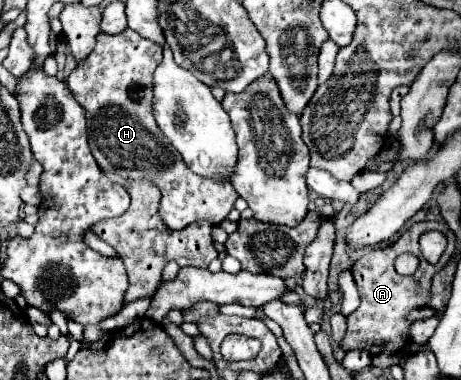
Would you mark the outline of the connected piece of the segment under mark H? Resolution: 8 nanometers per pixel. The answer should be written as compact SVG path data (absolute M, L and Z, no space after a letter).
M131 28L113 36L99 34L93 52L85 60L79 60L75 70L69 74L67 86L73 92L75 100L87 112L89 148L103 172L129 180L149 180L157 184L157 188L161 190L159 216L171 230L181 230L197 220L219 224L233 210L233 204L239 196L235 188L229 184L229 180L219 180L219 182L205 180L203 176L189 172L187 164L181 160L181 154L169 144L169 140L165 140L163 132L157 128L153 116L153 72L161 62L161 58L163 58L163 48L159 44L153 44L151 40L145 40L143 36L137 36L137 32L133 32Z

